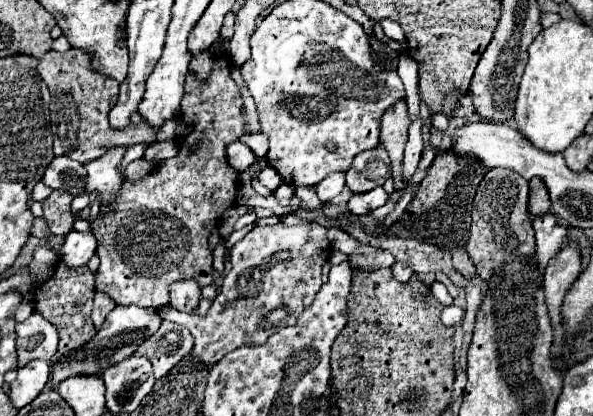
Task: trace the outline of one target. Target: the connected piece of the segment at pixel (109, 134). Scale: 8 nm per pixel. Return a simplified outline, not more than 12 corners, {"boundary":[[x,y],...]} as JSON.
{"boundary":[[83,49],[47,51],[55,155],[79,163],[109,147],[175,139],[139,113],[111,129],[119,83],[93,71]]}

